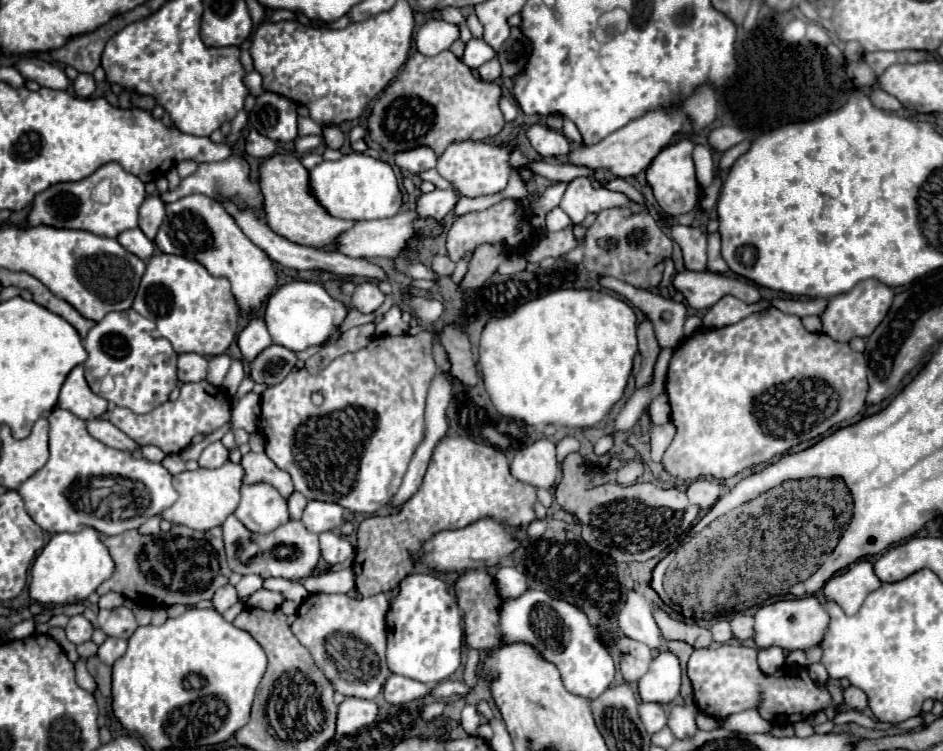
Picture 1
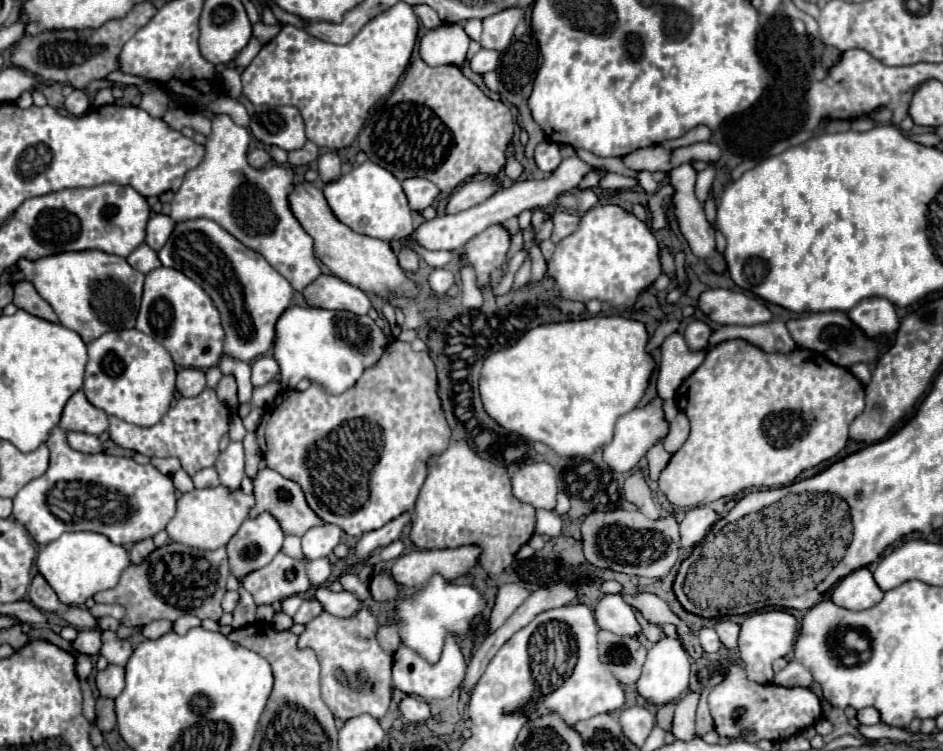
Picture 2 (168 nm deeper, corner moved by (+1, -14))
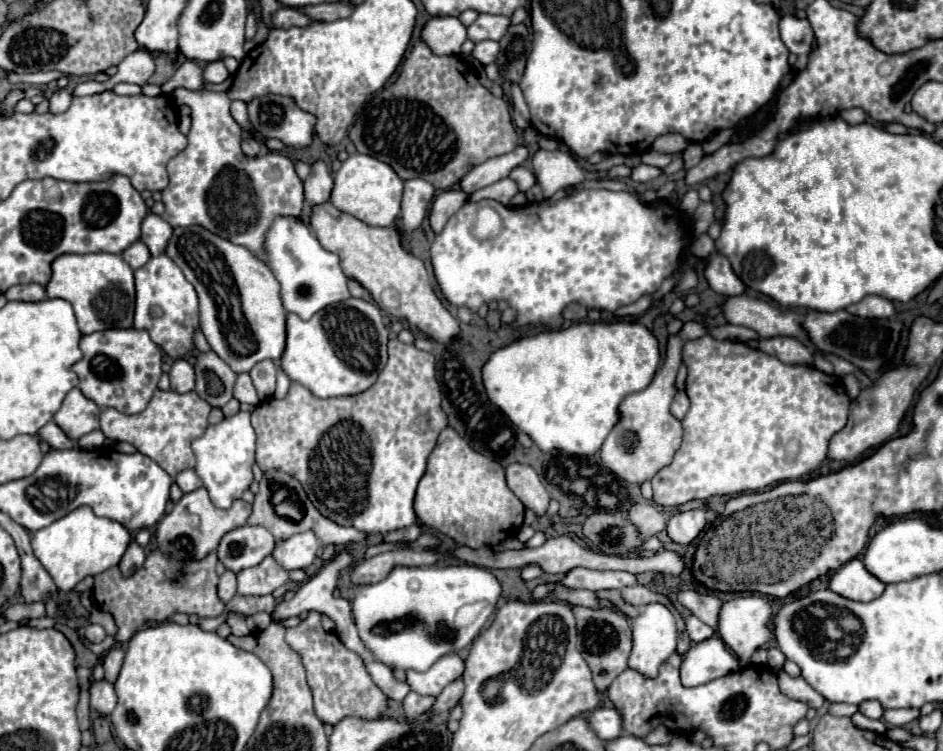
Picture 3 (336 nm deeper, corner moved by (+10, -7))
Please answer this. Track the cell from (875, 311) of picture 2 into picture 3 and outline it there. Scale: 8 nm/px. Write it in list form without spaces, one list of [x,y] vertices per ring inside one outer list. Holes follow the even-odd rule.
[[[866,295],[862,301],[846,307],[846,311],[852,311],[852,315],[860,317],[890,317],[894,313],[894,305],[890,299],[884,299],[880,295]]]

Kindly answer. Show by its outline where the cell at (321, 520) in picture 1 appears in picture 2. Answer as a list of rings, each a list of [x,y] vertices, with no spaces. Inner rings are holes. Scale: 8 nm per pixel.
[[[325,524],[325,526],[315,526],[311,528],[301,540],[303,540],[303,554],[309,560],[317,560],[317,558],[325,558],[333,552],[333,548],[341,542],[341,528],[333,526],[333,524]]]

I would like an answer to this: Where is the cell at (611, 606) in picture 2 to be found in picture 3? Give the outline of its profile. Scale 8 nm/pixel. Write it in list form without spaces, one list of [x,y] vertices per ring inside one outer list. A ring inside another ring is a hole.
[[[558,587],[550,599],[556,599],[556,601],[566,601],[566,603],[572,603],[572,605],[582,605],[582,607],[588,607],[588,609],[602,609],[602,603],[598,599],[598,595],[594,591],[584,591],[584,589],[562,589]]]

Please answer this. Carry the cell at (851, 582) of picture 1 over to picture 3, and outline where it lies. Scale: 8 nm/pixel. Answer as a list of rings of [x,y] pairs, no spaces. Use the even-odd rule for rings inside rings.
[[[850,559],[832,575],[830,589],[852,601],[872,601],[882,595],[884,583],[870,575],[860,559]]]

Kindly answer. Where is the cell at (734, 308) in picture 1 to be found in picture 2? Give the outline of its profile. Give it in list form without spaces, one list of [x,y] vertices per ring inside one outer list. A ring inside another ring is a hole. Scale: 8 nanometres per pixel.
[[[773,320],[769,324],[759,326],[723,326],[711,334],[709,348],[731,338],[747,340],[765,352],[777,352],[777,354],[789,354],[789,350],[797,348],[797,344],[793,342],[789,330],[785,330],[785,324],[781,320]]]

